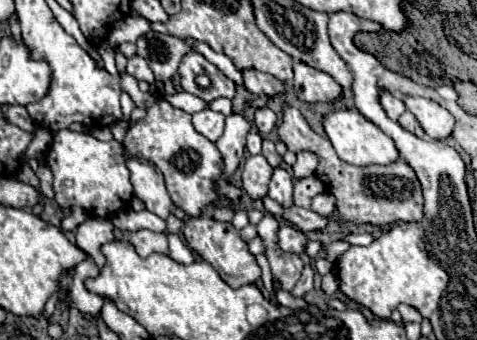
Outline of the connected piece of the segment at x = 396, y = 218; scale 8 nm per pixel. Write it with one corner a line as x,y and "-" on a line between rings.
286,108
282,124
278,128
280,140
292,152
310,150
318,156
316,178
336,198
336,214
342,224
374,224
384,226
392,222
418,222
422,218
422,188
414,170
398,158
390,166
350,166
340,160
328,138
318,136
296,108

